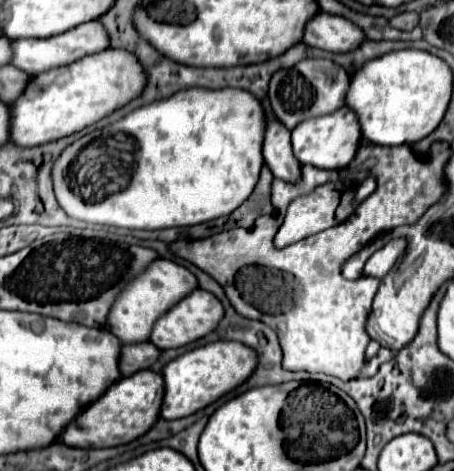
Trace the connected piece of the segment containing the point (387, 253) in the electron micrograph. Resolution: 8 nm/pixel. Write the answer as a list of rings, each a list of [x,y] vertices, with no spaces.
[[[402,238],[389,241],[383,249],[379,249],[375,255],[369,257],[369,261],[365,263],[365,275],[383,279],[397,259],[403,255],[406,246],[407,243]]]

